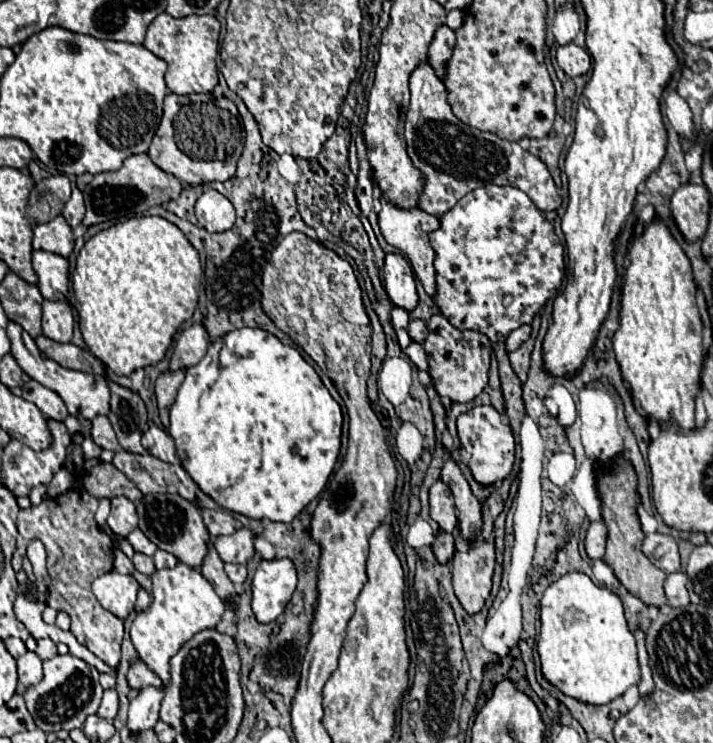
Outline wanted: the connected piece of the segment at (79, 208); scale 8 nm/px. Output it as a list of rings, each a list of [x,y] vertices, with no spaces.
[[[73,186],[73,194],[69,198],[69,202],[65,204],[65,210],[63,210],[63,218],[67,220],[67,224],[71,228],[77,228],[83,220],[83,214],[85,214],[85,206],[83,206],[83,194],[79,192],[77,186]]]

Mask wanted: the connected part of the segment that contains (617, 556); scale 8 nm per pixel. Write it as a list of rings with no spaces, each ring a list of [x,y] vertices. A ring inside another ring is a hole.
[[[619,458],[615,470],[611,474],[601,476],[599,480],[599,490],[601,490],[601,500],[603,500],[603,520],[607,524],[609,530],[609,538],[607,538],[607,552],[603,556],[603,562],[607,562],[615,576],[619,578],[619,582],[633,594],[639,596],[639,600],[643,600],[647,606],[665,606],[667,598],[663,592],[663,582],[667,578],[667,574],[663,570],[659,570],[655,564],[651,564],[643,552],[641,552],[641,542],[643,542],[643,530],[637,518],[637,476],[631,468],[631,464],[627,464],[623,458]]]

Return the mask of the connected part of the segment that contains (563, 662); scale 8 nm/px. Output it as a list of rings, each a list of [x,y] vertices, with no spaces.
[[[569,572],[551,584],[541,600],[541,630],[537,640],[543,676],[563,694],[589,704],[607,704],[619,698],[631,684],[639,684],[641,670],[637,662],[635,638],[627,628],[621,600],[607,588],[595,586],[589,576]]]

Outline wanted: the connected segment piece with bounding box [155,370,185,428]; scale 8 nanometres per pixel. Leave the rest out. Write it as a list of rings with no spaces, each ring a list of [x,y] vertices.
[[[185,370],[165,372],[165,374],[161,374],[161,376],[157,378],[157,382],[155,382],[155,394],[157,394],[157,404],[159,404],[159,416],[161,416],[161,422],[163,422],[165,428],[169,426],[169,410],[171,410],[171,404],[175,402],[175,396],[177,396],[179,384],[183,382],[183,376],[185,376]]]

